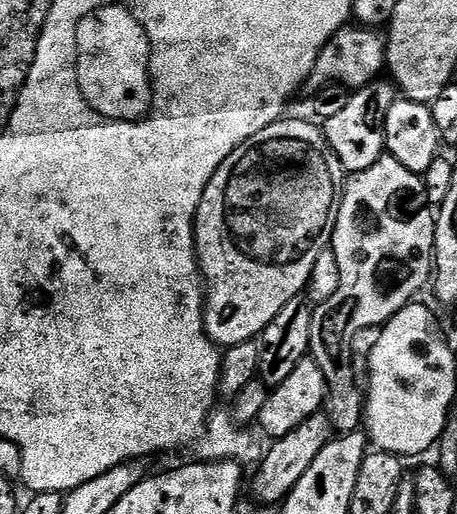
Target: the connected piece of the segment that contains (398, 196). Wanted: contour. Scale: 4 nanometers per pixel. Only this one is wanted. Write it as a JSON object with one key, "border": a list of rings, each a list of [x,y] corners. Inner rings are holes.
{"border":[[[384,157],[369,169],[356,171],[344,182],[343,197],[339,200],[339,212],[330,250],[337,257],[337,269],[341,269],[341,285],[329,301],[315,307],[313,333],[311,334],[310,358],[321,365],[327,382],[326,414],[331,417],[332,428],[339,435],[348,435],[360,430],[365,423],[365,391],[355,380],[355,367],[351,364],[351,346],[362,331],[374,332],[388,323],[398,311],[405,309],[416,298],[423,286],[428,286],[433,275],[435,253],[435,217],[427,202],[427,185],[401,161]]]}

